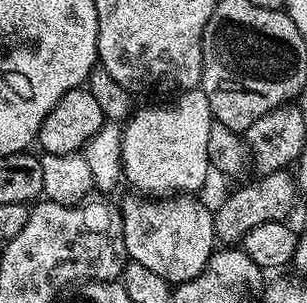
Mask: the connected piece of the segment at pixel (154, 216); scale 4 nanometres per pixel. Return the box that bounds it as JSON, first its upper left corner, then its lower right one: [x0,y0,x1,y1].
[122,195,218,287]

